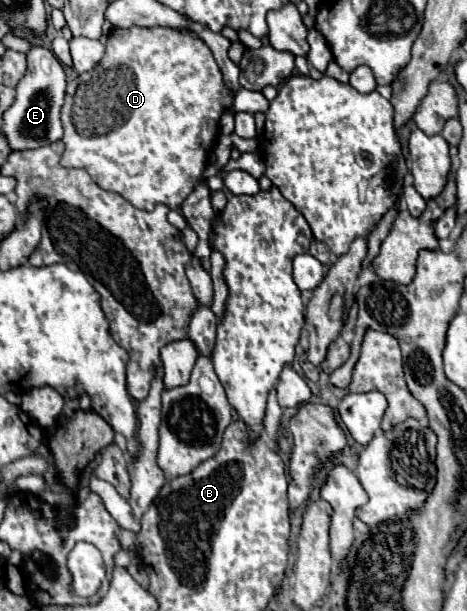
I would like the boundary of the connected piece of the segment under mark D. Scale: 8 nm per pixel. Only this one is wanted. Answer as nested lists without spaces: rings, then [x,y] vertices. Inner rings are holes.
[[[116,28],[110,32],[108,42],[106,42],[106,54],[104,58],[94,66],[92,72],[88,72],[88,80],[78,82],[76,78],[76,90],[72,92],[72,96],[68,96],[68,88],[66,88],[66,102],[62,106],[62,124],[64,124],[64,138],[62,142],[66,144],[66,150],[62,154],[60,164],[64,168],[82,168],[86,170],[92,180],[110,192],[116,192],[120,196],[124,196],[132,206],[140,208],[140,210],[152,210],[156,204],[164,204],[172,210],[180,208],[180,204],[186,200],[186,196],[202,182],[202,172],[208,166],[208,152],[212,142],[208,144],[204,140],[204,128],[206,124],[212,120],[210,112],[216,110],[216,104],[210,102],[210,90],[208,88],[226,88],[222,72],[210,52],[210,48],[206,48],[206,44],[202,44],[202,40],[190,36],[190,34],[182,34],[182,32],[174,32],[172,28]]]

